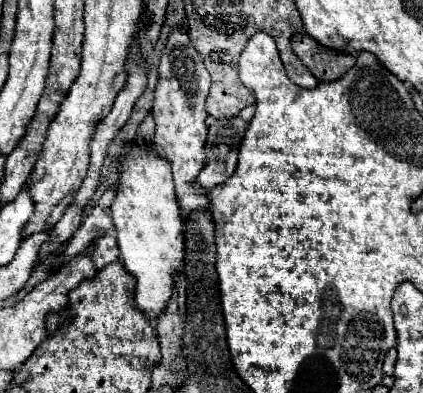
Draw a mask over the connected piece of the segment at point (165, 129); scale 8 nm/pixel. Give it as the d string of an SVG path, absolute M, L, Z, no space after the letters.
M180 29L170 33L170 39L166 43L166 49L160 59L158 67L158 87L152 107L152 117L156 121L156 133L154 133L154 149L158 157L164 157L172 165L172 175L176 183L176 197L182 211L182 217L190 217L192 211L204 211L208 209L208 195L200 185L194 185L198 173L206 165L206 107L204 101L208 97L210 87L210 75L206 67L202 65L202 57L198 57L198 51L192 47L186 33Z

